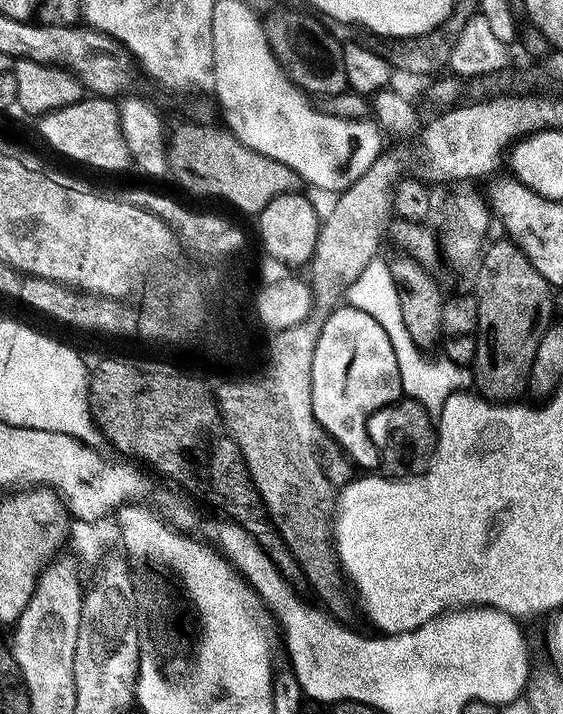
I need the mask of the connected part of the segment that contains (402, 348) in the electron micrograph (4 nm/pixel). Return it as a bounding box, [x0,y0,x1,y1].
[346,258,474,420]

